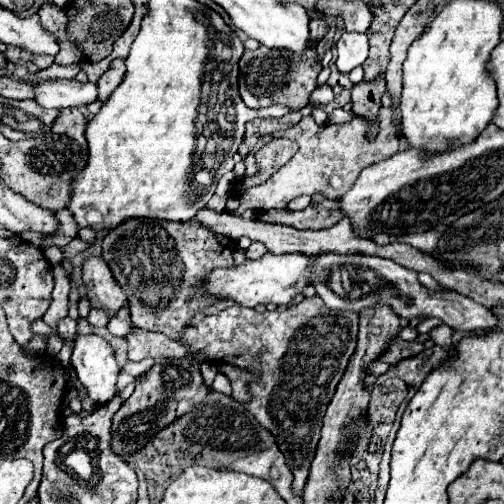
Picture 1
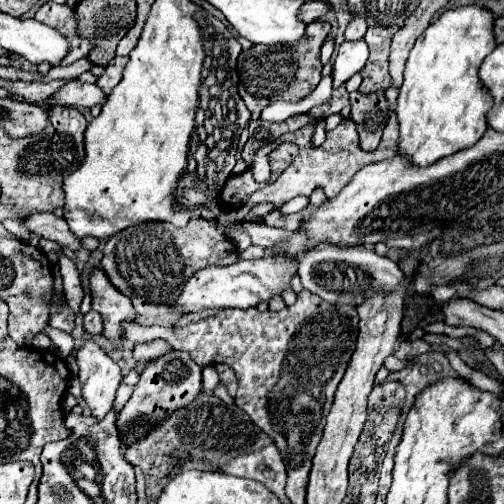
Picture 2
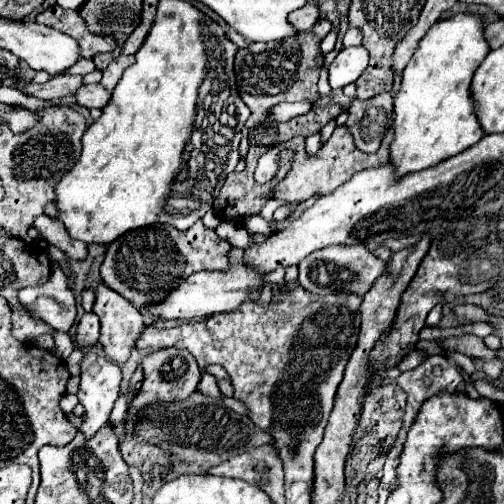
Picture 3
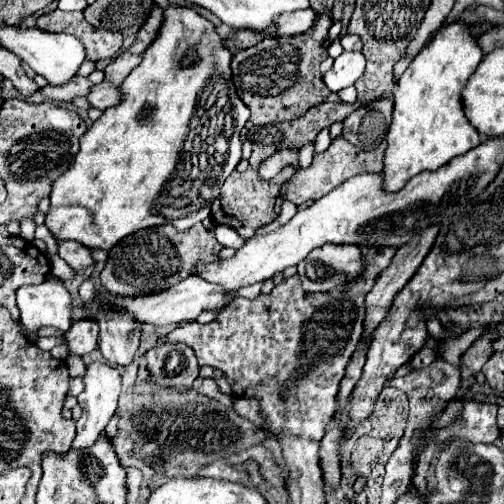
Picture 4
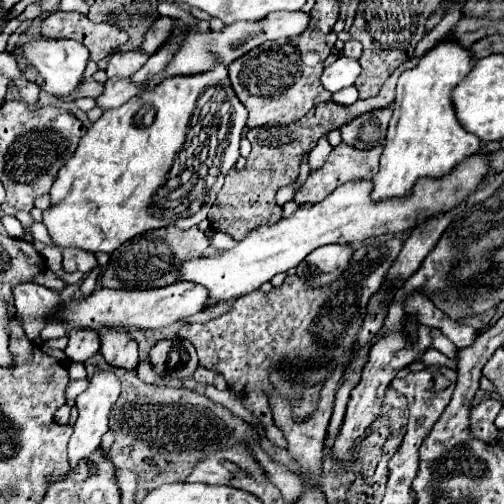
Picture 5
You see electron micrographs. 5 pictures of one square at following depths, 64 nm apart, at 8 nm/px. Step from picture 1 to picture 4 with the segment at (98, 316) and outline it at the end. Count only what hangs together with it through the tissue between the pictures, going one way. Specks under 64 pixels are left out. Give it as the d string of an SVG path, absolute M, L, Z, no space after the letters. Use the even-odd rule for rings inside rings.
M76 320L72 322L70 330L64 334L70 354L78 354L84 356L88 352L92 352L96 348L96 340L98 340L98 322L96 320Z

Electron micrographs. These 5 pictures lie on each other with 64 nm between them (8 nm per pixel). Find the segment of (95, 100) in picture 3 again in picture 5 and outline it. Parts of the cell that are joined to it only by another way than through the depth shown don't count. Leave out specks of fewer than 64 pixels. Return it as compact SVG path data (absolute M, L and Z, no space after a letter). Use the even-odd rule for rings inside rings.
M110 78L104 84L104 92L96 98L96 106L102 110L110 110L110 108L118 108L124 102L128 102L134 94L138 92L136 86L132 86L130 78Z

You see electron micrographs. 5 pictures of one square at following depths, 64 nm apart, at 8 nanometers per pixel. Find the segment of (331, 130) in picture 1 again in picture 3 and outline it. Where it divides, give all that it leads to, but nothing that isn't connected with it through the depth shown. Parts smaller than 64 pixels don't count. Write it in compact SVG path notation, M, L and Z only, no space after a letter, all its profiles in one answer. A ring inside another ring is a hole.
M338 126L338 128L334 130L334 134L328 138L328 142L326 142L316 154L308 156L308 154L306 154L306 148L304 148L306 138L294 136L294 138L288 140L288 142L270 146L268 152L260 156L258 166L270 166L270 162L278 162L278 152L280 152L282 148L292 148L292 150L296 152L294 162L292 162L292 168L290 168L290 172L284 176L284 180L280 180L280 182L272 188L272 198L276 198L276 200L280 200L280 202L302 202L302 200L308 200L308 198L314 196L314 194L332 194L340 184L348 182L356 172L360 172L360 170L364 170L364 168L370 168L370 166L378 166L378 164L388 162L388 160L390 160L390 144L392 144L392 140L394 140L394 132L392 132L392 128L390 128L390 130L386 132L386 136L384 136L384 140L382 140L382 144L380 144L380 148L378 148L378 152L376 152L376 154L364 154L364 152L360 152L360 150L356 148L356 144L354 144L350 132L346 130L346 126Z

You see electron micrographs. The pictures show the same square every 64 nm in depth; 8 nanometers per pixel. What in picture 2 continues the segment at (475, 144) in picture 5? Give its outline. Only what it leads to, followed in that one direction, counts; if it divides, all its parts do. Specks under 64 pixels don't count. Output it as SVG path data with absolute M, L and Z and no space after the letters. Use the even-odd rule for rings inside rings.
M474 4L450 8L426 28L410 50L396 114L400 122L398 152L414 164L428 166L476 144L486 132L486 114L494 100L480 82L478 68L496 48L494 20L490 10Z

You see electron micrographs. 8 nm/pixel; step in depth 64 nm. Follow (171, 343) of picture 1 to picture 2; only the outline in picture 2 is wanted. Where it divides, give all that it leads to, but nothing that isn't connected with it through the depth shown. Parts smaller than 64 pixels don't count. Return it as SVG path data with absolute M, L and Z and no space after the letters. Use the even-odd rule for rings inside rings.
M152 340L152 342L144 342L144 344L136 344L132 356L140 362L146 362L146 360L154 360L164 354L170 354L170 352L174 352L174 350L166 340Z

